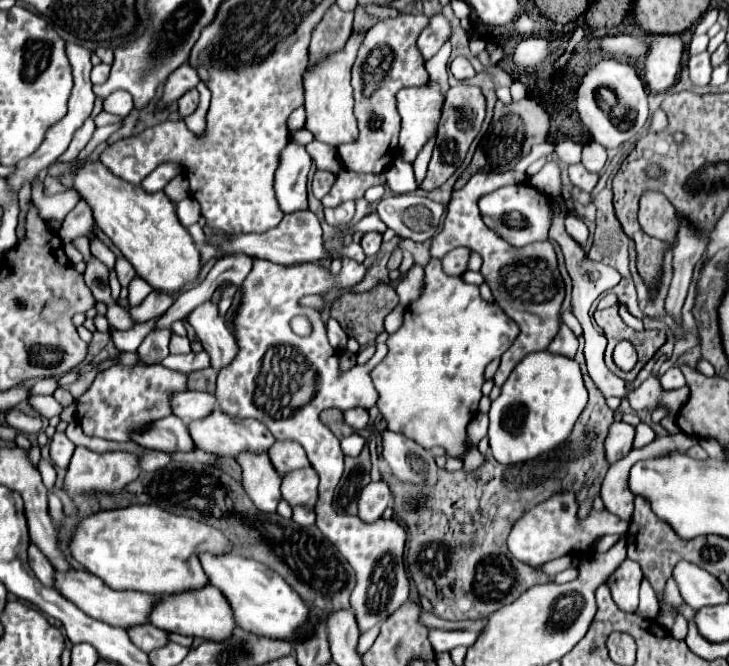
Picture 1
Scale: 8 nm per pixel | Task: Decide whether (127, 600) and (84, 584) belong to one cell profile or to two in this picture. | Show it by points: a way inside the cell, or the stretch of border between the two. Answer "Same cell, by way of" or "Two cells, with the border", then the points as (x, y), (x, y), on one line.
Same cell, by way of (102, 599)

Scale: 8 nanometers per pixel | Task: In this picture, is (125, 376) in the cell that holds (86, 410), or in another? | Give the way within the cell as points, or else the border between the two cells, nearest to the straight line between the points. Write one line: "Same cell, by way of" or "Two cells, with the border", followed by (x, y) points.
Same cell, by way of (100, 384)

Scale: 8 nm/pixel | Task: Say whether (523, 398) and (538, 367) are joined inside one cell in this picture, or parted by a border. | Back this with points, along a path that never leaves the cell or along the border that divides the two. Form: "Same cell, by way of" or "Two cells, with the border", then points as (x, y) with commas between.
Same cell, by way of (544, 379)

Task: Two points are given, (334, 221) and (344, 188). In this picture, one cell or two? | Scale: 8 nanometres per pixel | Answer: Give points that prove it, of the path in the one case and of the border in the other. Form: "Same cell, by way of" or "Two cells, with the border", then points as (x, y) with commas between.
Two cells, with the border (325, 208), (338, 207), (345, 201), (353, 200), (355, 202)

